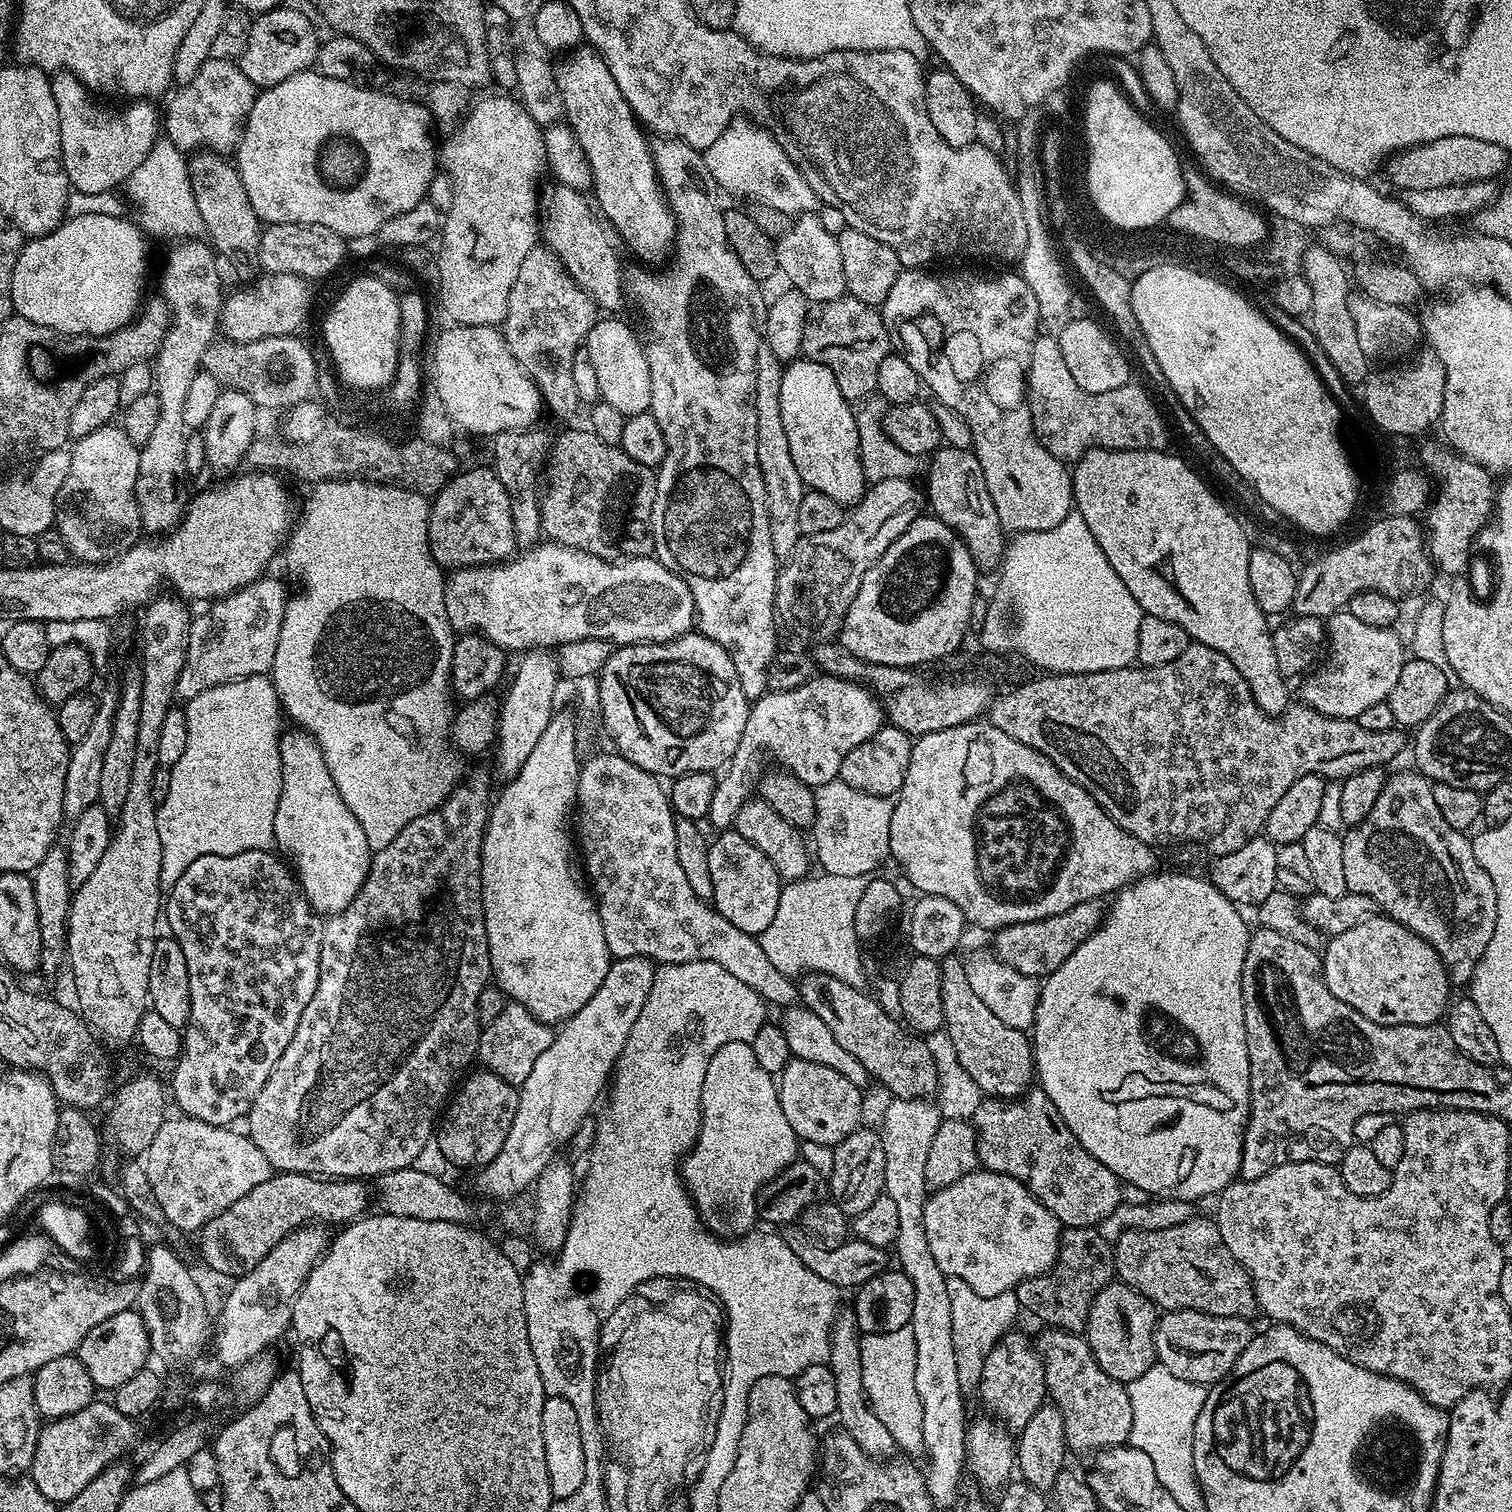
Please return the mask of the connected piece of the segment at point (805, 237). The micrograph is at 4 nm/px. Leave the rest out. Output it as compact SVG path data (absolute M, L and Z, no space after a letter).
M804 214L793 223L790 231L775 241L777 269L788 279L787 283L797 288L809 302L833 300L846 292L846 274L842 274L842 250L838 250L836 236L826 232L816 214Z

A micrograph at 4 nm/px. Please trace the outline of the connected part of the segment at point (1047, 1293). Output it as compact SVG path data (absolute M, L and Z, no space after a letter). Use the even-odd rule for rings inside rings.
M1064 1228L1060 1233L1060 1249L1048 1272L1028 1276L1014 1291L1021 1309L1033 1312L1040 1320L1052 1326L1071 1326L1080 1330L1088 1323L1094 1298L1116 1276L1116 1250L1113 1241L1106 1239L1095 1228ZM1068 1324L1073 1324L1068 1325Z

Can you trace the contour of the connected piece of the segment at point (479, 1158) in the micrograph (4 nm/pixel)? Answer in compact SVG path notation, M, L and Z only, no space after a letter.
M473 1071L459 1085L460 1093L458 1088L451 1097L434 1136L435 1143L440 1143L441 1154L460 1168L475 1169L489 1164L494 1154L502 1150L502 1142L506 1142L506 1134L510 1134L510 1122L514 1122L514 1114L518 1110L519 1091L492 1072L479 1071Z

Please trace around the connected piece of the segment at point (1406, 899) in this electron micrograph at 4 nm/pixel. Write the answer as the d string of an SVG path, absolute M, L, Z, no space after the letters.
M1419 770L1411 771L1389 775L1378 802L1374 802L1374 810L1366 814L1362 823L1349 827L1348 832L1343 833L1346 886L1349 892L1374 898L1377 909L1382 910L1389 920L1396 920L1421 936L1444 961L1444 969L1448 971L1453 985L1467 985L1494 934L1498 914L1494 882L1490 882L1490 874L1486 874L1478 858L1474 858L1471 839L1454 830L1454 826L1442 818L1434 802L1433 781Z

